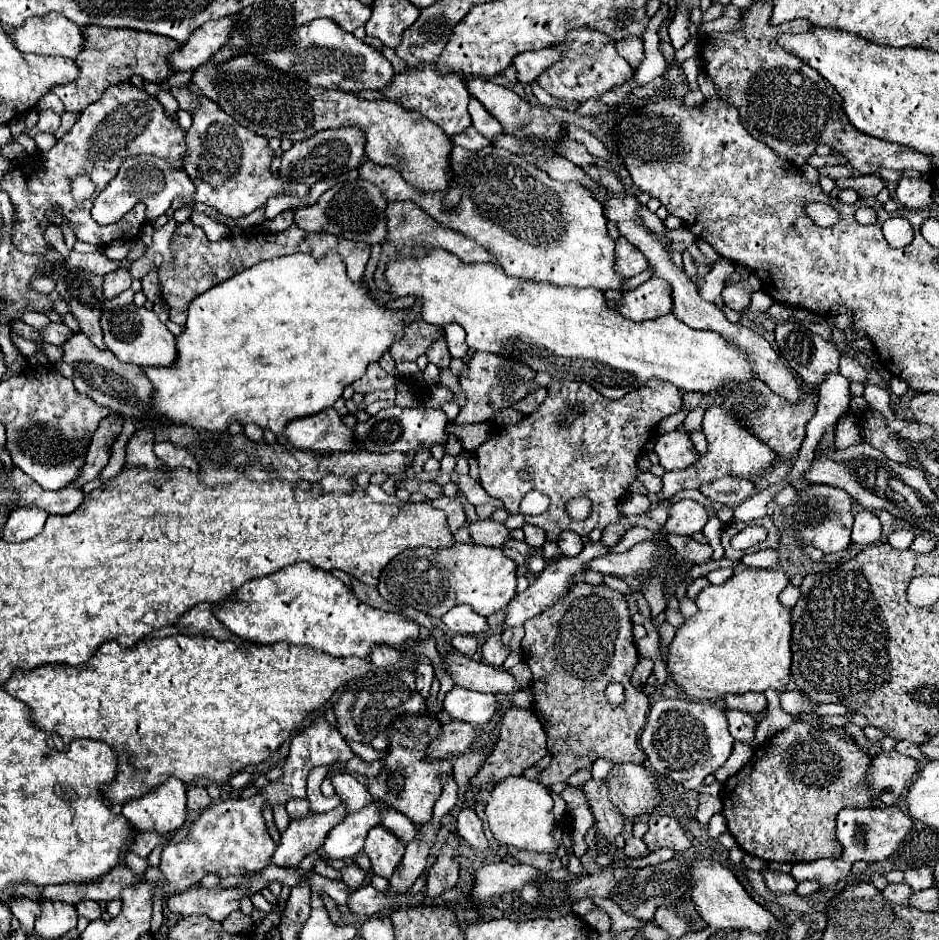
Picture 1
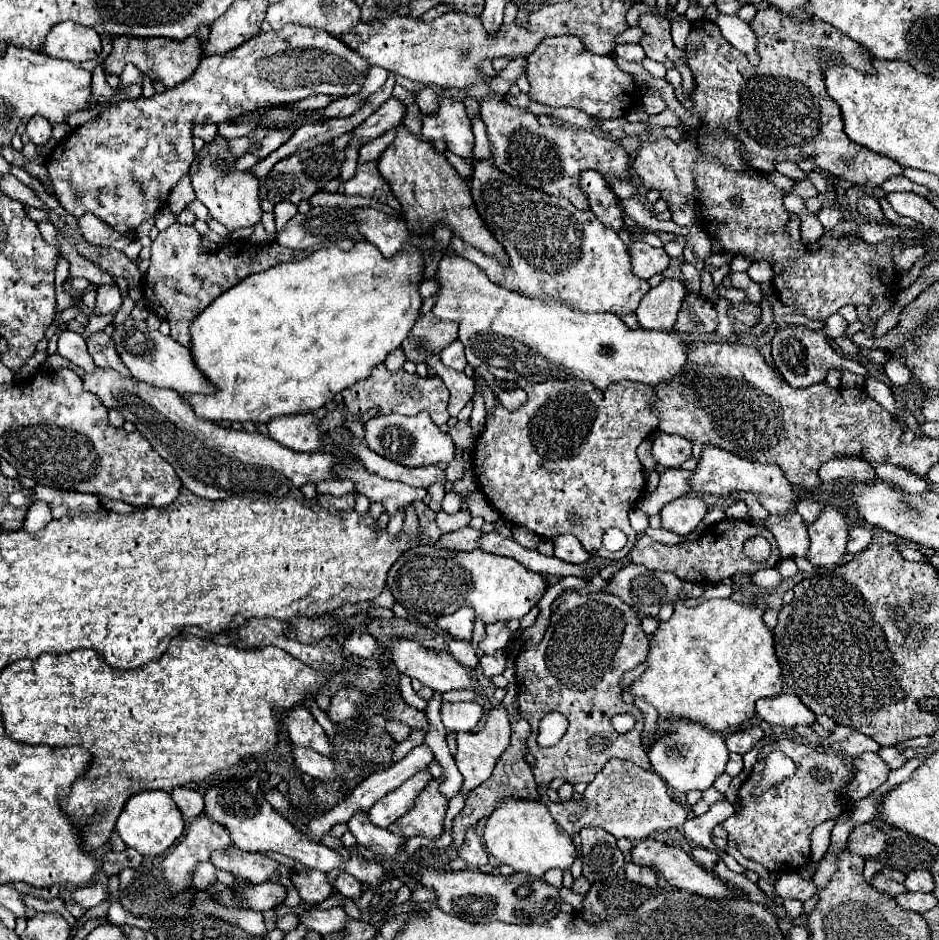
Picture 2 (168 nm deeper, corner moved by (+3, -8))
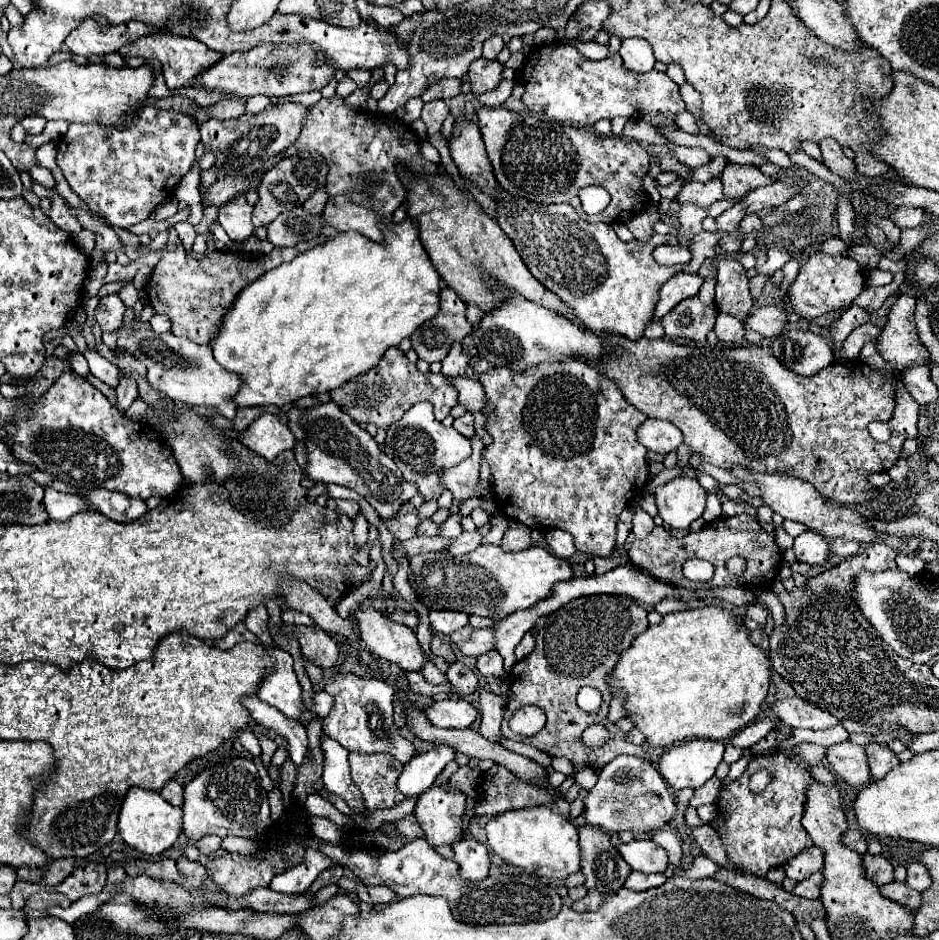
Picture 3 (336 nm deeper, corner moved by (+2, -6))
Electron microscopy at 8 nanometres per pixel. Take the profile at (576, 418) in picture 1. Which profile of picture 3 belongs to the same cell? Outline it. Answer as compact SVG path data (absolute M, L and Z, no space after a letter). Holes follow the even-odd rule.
M579 359L567 361L567 363L557 363L557 365L539 365L533 369L527 369L525 373L515 373L509 369L489 369L479 375L479 381L485 389L487 397L487 409L485 409L485 429L493 437L493 443L485 447L483 459L491 467L493 475L493 501L499 507L499 511L515 521L521 521L529 529L553 529L559 527L563 531L569 531L575 539L577 551L589 553L589 555L599 555L599 557L609 557L615 551L615 535L617 535L617 519L623 509L627 509L643 491L643 487L649 481L649 465L645 461L647 449L637 441L637 429L643 421L647 421L647 415L635 409L617 389L615 381L611 381L607 375L601 375L599 369L591 367L589 363L583 363Z

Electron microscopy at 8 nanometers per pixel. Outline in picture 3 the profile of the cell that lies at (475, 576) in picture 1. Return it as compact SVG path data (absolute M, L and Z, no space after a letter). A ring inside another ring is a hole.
M479 545L475 551L465 553L461 557L453 557L449 551L441 553L419 553L409 557L409 583L423 605L433 611L433 609L451 609L451 611L463 611L469 615L479 615L479 617L497 617L505 619L507 615L527 609L535 605L537 601L545 599L551 595L551 589L559 581L567 581L573 577L573 571L569 563L561 557L551 555L549 551L541 547L531 547L527 551L517 551L517 553L507 553L497 545Z

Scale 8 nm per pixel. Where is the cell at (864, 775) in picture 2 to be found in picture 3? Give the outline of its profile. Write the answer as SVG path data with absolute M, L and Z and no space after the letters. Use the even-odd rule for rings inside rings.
M851 741L833 745L827 749L827 761L831 763L835 775L851 787L861 789L871 783L867 753L863 745L855 745Z

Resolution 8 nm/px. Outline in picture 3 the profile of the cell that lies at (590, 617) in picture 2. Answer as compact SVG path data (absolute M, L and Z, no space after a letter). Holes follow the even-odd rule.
M589 595L563 605L555 613L547 617L547 623L539 629L537 647L535 651L517 661L509 673L509 703L505 709L501 731L507 739L525 741L533 747L545 751L549 757L565 757L577 769L577 765L585 765L591 769L601 769L613 757L619 755L635 755L647 759L647 751L641 745L633 745L627 741L627 733L619 731L615 723L607 719L609 703L611 703L611 689L609 689L609 675L613 673L621 653L631 647L635 637L649 627L645 607L637 605L633 599L625 595ZM581 687L595 687L603 693L603 705L597 715L589 715L581 711L575 703L575 697ZM523 705L535 705L543 709L547 715L545 727L531 737L523 737L511 731L509 719L511 715L521 709ZM591 723L603 723L611 731L611 741L601 749L587 749L581 743L581 733Z

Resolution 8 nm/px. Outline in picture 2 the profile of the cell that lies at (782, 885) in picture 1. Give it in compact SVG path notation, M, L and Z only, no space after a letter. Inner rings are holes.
M784 873L776 881L774 889L776 889L778 897L782 897L782 899L792 897L792 899L798 899L798 901L806 901L806 899L810 899L816 893L814 881L802 879L798 873Z

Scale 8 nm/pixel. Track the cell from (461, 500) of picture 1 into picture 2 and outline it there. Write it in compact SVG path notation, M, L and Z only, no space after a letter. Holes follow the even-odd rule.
M414 501L412 505L414 505L416 513L418 513L418 521L420 521L422 533L424 533L430 541L438 541L438 539L442 537L442 533L440 533L438 525L436 525L436 513L434 513L428 505L424 505L422 501Z

